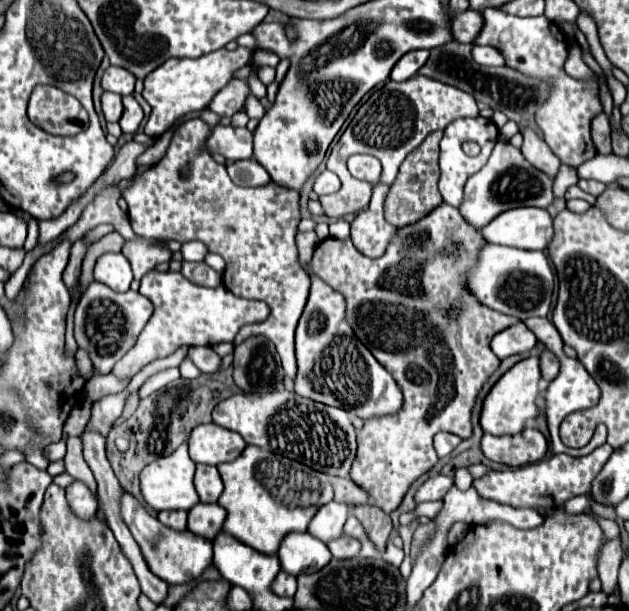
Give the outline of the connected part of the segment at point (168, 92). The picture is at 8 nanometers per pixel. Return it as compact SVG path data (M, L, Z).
M237 47L235 51L229 49L219 49L219 51L211 51L205 57L197 57L197 59L167 59L163 65L159 65L155 71L151 71L145 77L145 89L143 89L143 97L145 101L151 105L151 115L145 123L145 133L149 137L159 137L163 131L167 131L171 127L171 123L189 113L189 111L199 111L205 109L209 105L209 101L217 95L217 91L221 91L229 79L233 77L233 73L249 63L249 55L251 49L247 47Z

